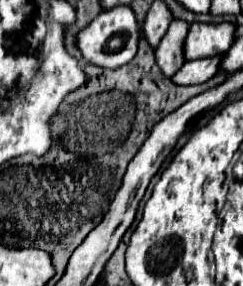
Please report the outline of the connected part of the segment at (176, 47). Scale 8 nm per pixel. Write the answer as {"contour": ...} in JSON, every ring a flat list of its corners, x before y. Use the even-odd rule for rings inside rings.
{"contour":[[173,20,167,34,163,36,161,44,155,50,155,58,159,68,163,70,165,76,173,76,185,62,185,54,183,54,183,42,187,38,187,30,189,30,189,22,185,20]]}

